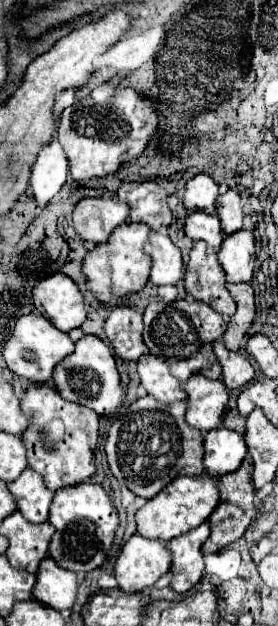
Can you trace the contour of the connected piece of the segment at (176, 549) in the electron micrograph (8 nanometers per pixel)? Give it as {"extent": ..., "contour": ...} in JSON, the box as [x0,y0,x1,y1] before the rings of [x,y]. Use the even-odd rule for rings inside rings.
{"extent":[166,523,210,593],"contour":[[[202,523],[194,529],[190,529],[188,533],[178,535],[166,543],[168,551],[172,553],[170,587],[176,593],[186,593],[202,579],[204,555],[200,551],[200,547],[208,539],[208,535],[210,535],[210,527],[208,527],[208,523]]]}

